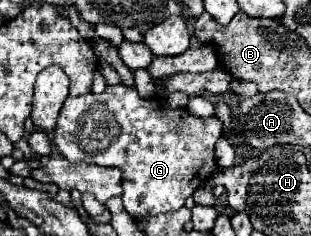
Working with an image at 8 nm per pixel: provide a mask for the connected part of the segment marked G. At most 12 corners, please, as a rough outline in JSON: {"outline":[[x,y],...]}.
{"outline":[[137,89],[67,97],[51,143],[123,169],[127,213],[181,209],[219,171],[217,117]]}

